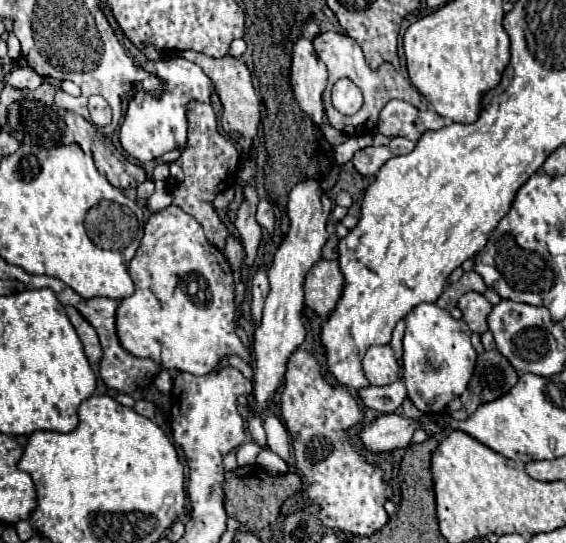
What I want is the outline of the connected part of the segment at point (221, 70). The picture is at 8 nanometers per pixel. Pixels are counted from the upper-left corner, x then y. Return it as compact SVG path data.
M190 50L178 52L178 56L198 64L208 74L208 78L212 80L212 84L214 84L214 88L220 96L222 108L224 108L222 110L222 128L230 136L236 132L236 138L238 138L238 144L240 144L242 152L248 152L252 148L252 138L256 136L256 130L258 130L258 124L260 124L260 100L256 98L252 78L250 78L250 72L248 72L246 64L240 58L222 56L218 60L218 58L212 58L212 56L200 54L200 52L190 52Z

